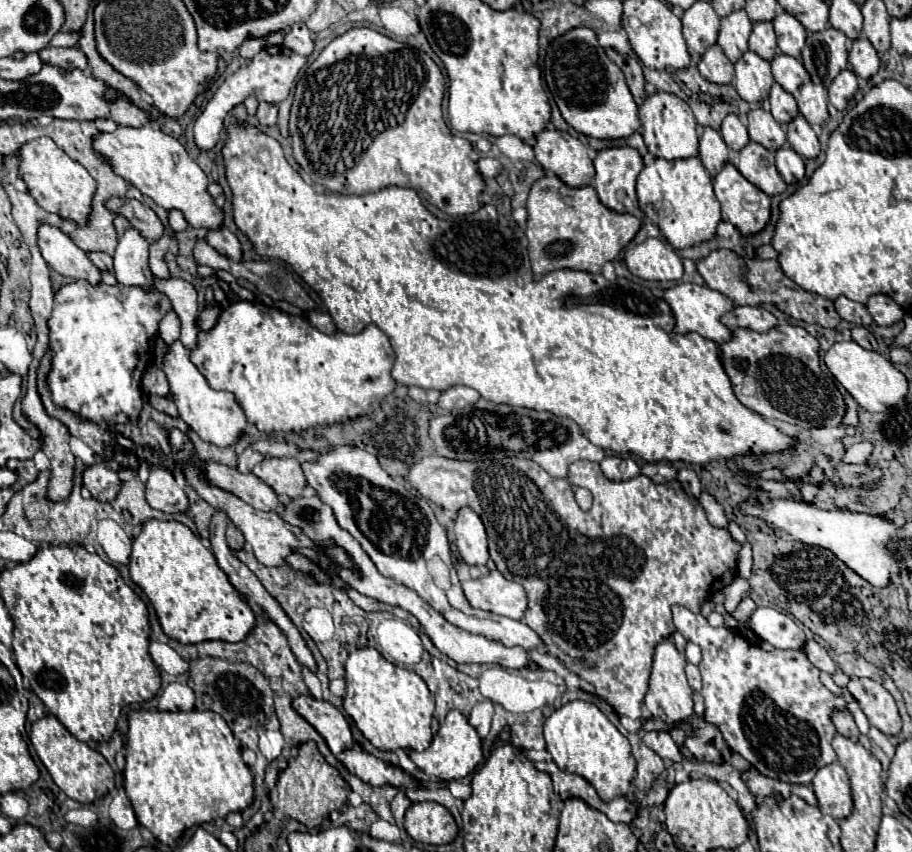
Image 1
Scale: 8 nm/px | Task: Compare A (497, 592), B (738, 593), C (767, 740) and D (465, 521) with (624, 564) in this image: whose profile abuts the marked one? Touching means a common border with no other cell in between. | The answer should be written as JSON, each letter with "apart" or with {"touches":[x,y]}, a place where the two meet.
{"A":{"touches":[517,583]},"B":{"touches":[729,583]},"C":{"touches":[683,607]},"D":{"touches":[483,525]}}

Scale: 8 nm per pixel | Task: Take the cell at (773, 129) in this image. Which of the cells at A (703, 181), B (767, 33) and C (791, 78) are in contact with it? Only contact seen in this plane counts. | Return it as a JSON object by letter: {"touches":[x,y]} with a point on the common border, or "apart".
{"A":"apart","B":"apart","C":"apart"}

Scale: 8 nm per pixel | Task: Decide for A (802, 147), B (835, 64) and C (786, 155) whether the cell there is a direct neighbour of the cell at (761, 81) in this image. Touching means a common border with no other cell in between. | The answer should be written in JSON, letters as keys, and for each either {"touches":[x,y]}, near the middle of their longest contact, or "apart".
{"A":"apart","B":"apart","C":"apart"}

